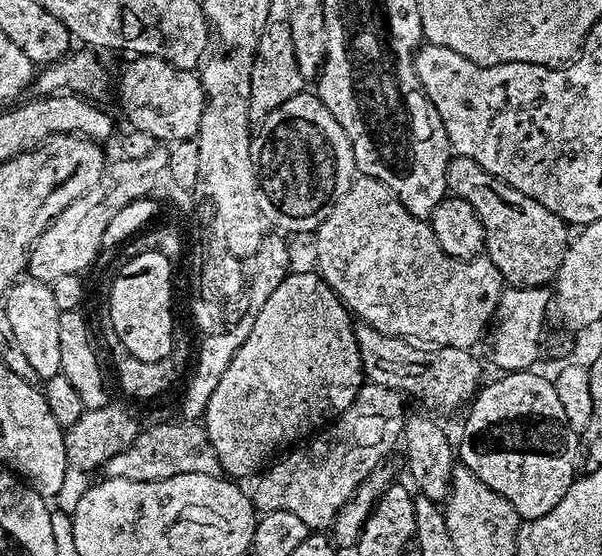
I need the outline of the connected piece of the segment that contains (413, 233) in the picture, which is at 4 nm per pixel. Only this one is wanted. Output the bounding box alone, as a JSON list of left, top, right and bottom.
[313,174,505,350]

